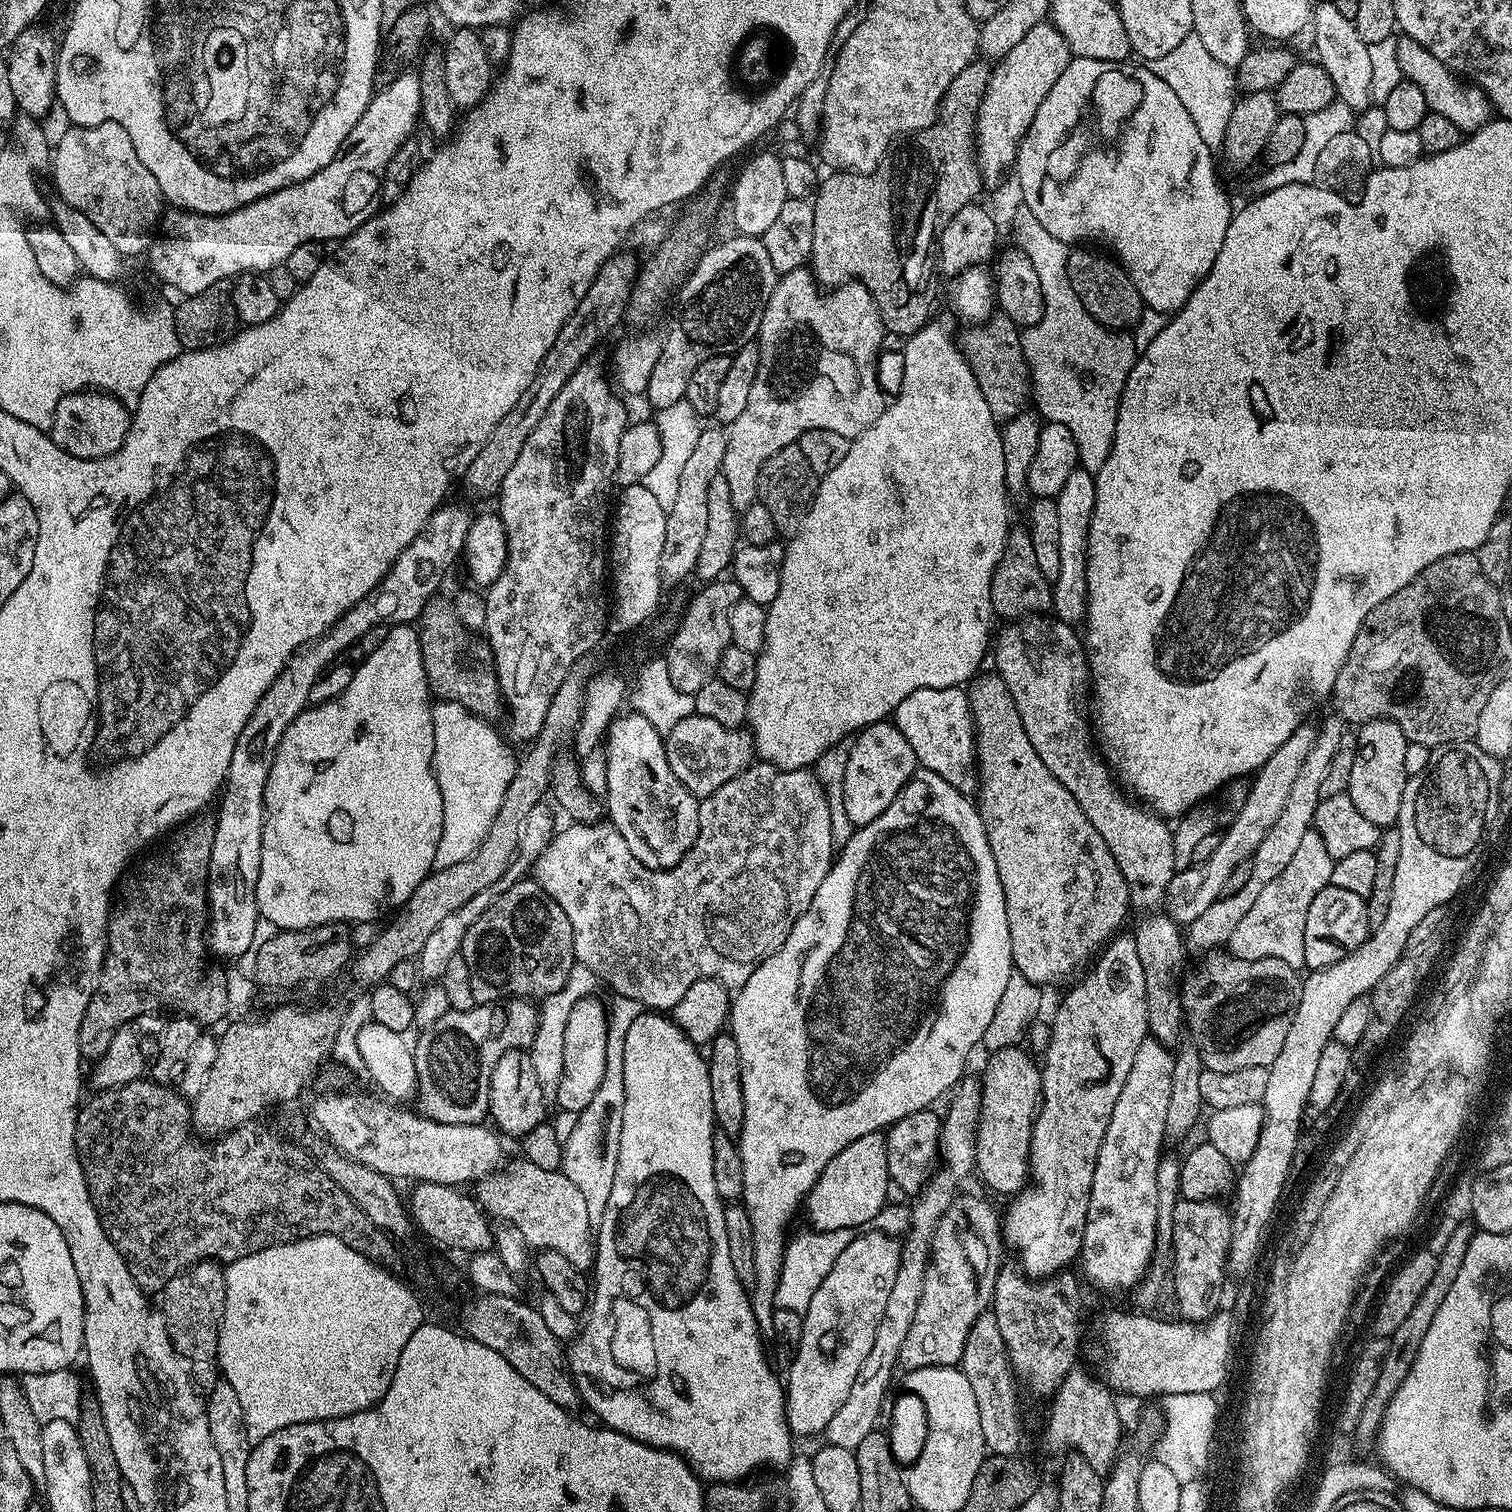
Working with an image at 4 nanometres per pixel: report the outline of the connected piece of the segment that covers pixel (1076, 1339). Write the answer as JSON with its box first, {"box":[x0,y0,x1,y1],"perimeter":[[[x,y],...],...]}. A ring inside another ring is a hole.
{"box":[990,1267,1080,1397],"perimeter":[[[1019,1267],[1004,1268],[997,1274],[996,1285],[992,1288],[990,1311],[998,1322],[998,1331],[1002,1334],[1013,1373],[1023,1383],[1024,1380],[1028,1383],[1028,1388],[1034,1395],[1051,1397],[1056,1387],[1078,1364],[1076,1354],[1080,1346],[1080,1284],[1076,1281],[1075,1274],[1072,1270],[1065,1270],[1055,1276],[1033,1278],[1024,1275]]]}

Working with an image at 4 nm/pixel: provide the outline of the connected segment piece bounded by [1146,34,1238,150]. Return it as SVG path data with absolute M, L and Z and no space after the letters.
M1194 34L1182 38L1182 43L1170 50L1170 54L1162 54L1162 58L1147 61L1146 67L1162 82L1166 82L1166 86L1170 86L1174 94L1178 94L1178 99L1182 101L1186 114L1190 114L1202 142L1206 142L1210 149L1223 149L1226 126L1230 126L1230 114L1238 99L1238 85L1233 69L1222 66L1222 62L1218 62L1218 58L1214 58L1206 50L1202 38Z

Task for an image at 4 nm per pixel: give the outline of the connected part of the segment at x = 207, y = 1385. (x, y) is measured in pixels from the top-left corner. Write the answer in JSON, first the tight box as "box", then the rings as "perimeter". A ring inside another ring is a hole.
{"box":[162,1260,226,1394],"perimeter":[[[202,1260],[192,1265],[184,1272],[180,1272],[162,1290],[164,1304],[162,1311],[164,1321],[168,1327],[168,1337],[174,1346],[177,1356],[186,1365],[186,1371],[191,1379],[192,1387],[201,1394],[214,1390],[217,1380],[221,1379],[220,1363],[218,1362],[218,1334],[226,1302],[226,1282],[224,1281],[224,1268],[215,1260]]]}

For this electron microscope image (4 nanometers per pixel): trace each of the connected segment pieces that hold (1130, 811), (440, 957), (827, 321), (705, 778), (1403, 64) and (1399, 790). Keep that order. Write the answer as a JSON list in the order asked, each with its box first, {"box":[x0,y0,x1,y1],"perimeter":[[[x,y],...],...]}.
[{"box":[994,614,1178,912],"perimeter":[[[1052,614],[1025,616],[1003,627],[994,636],[994,671],[1006,682],[1006,690],[1010,690],[1014,706],[1018,706],[1026,738],[1030,738],[1038,758],[1046,762],[1046,770],[1074,794],[1082,814],[1102,834],[1102,842],[1114,854],[1114,862],[1118,862],[1118,870],[1122,870],[1122,878],[1128,883],[1131,907],[1144,912],[1159,904],[1161,907],[1168,883],[1178,871],[1172,828],[1167,819],[1157,816],[1121,787],[1094,743],[1093,725],[1089,717],[1084,717],[1090,673],[1081,633]]]},{"box":[418,802,554,982],"perimeter":[[[541,802],[538,806],[534,806],[534,810],[526,818],[526,823],[522,825],[522,838],[518,838],[516,857],[512,859],[510,866],[506,866],[506,874],[502,874],[502,878],[498,878],[498,882],[490,882],[490,886],[486,886],[486,890],[474,894],[474,898],[470,898],[470,902],[466,902],[466,906],[454,910],[454,914],[449,914],[440,923],[438,930],[434,930],[434,934],[430,934],[426,946],[422,946],[418,957],[421,981],[440,982],[446,965],[455,955],[460,954],[460,947],[466,938],[466,930],[470,930],[470,926],[474,926],[474,922],[478,922],[478,918],[482,918],[482,914],[486,914],[486,910],[490,910],[490,906],[494,902],[498,902],[498,898],[502,898],[502,894],[506,894],[506,890],[510,890],[510,886],[514,886],[514,882],[525,879],[533,871],[536,859],[542,854],[542,850],[546,850],[546,846],[552,841],[554,835],[553,809],[549,808],[547,808],[547,803]]]},{"box":[722,267,886,513],"perimeter":[[[807,267],[785,272],[777,279],[770,302],[766,302],[758,333],[758,375],[742,415],[727,429],[728,445],[722,474],[730,485],[730,502],[737,513],[757,503],[758,474],[770,454],[778,454],[778,450],[797,443],[806,430],[834,430],[855,438],[884,413],[886,399],[876,377],[876,359],[882,356],[885,331],[880,307],[865,284],[849,282],[824,291]]]},{"box":[664,714,754,798],"perimeter":[[[695,714],[673,724],[664,736],[664,749],[670,770],[700,798],[714,794],[718,786],[730,782],[754,760],[751,731],[718,726],[718,722]]]},{"box":[1396,38,1493,134],"perimeter":[[[1400,38],[1396,40],[1396,44],[1403,79],[1414,82],[1414,86],[1422,86],[1422,94],[1426,94],[1426,102],[1431,111],[1450,118],[1450,122],[1454,122],[1454,126],[1458,126],[1464,134],[1476,132],[1493,119],[1492,102],[1481,88],[1450,71],[1442,62],[1438,62],[1438,58],[1418,46],[1418,42]]]},{"box":[1346,720,1409,830],"perimeter":[[[1367,720],[1356,732],[1356,757],[1346,791],[1358,814],[1374,822],[1381,830],[1395,825],[1400,813],[1402,794],[1409,777],[1406,770],[1408,745],[1404,731],[1392,720]]]}]

